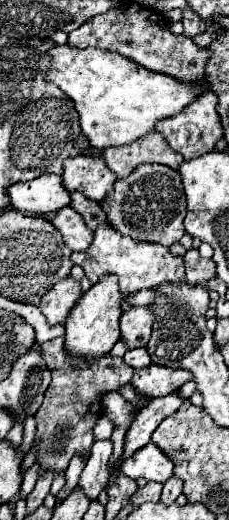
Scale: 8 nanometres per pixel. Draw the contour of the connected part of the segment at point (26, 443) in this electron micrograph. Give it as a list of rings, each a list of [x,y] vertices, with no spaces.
[[[27,416],[23,420],[24,424],[24,436],[22,443],[18,446],[18,450],[22,452],[22,454],[27,454],[30,450],[36,433],[36,420],[34,416]]]

